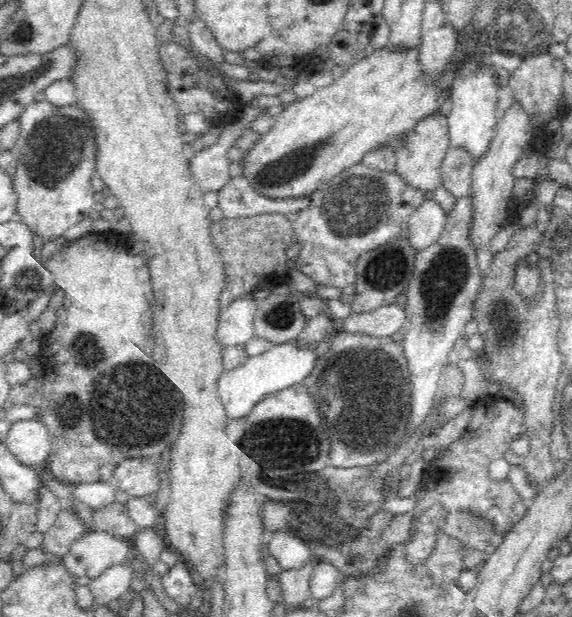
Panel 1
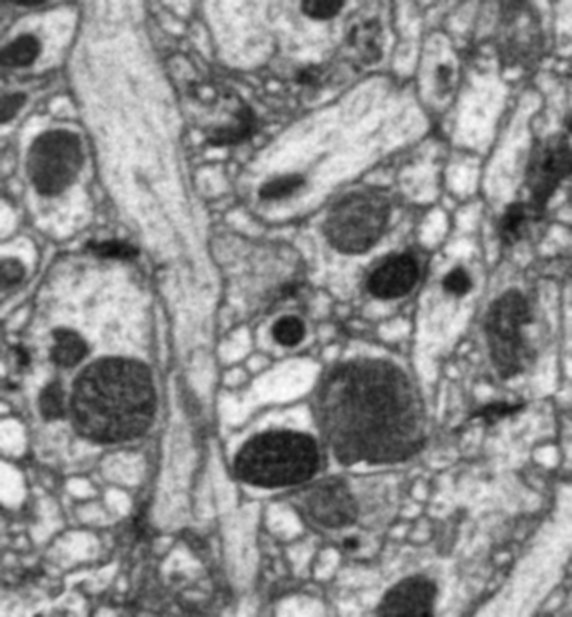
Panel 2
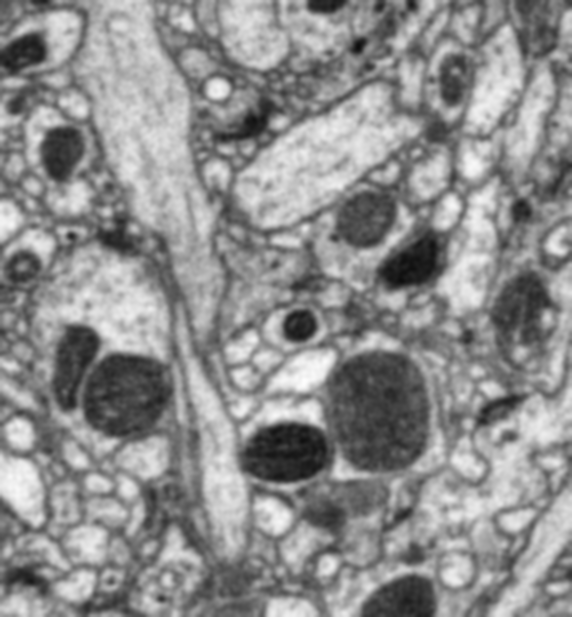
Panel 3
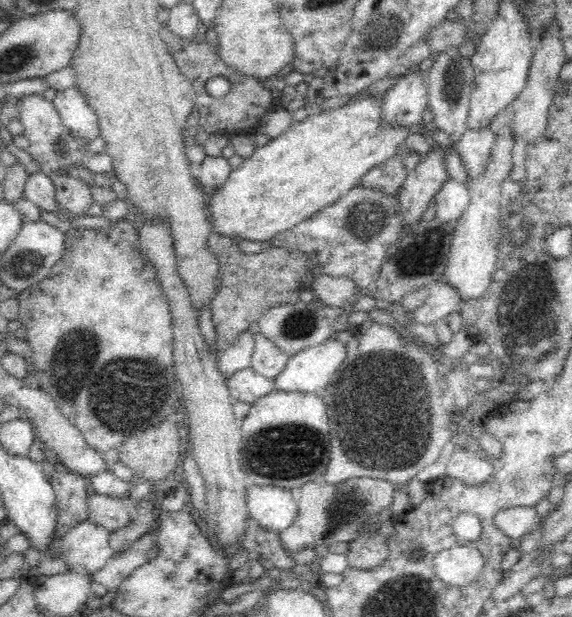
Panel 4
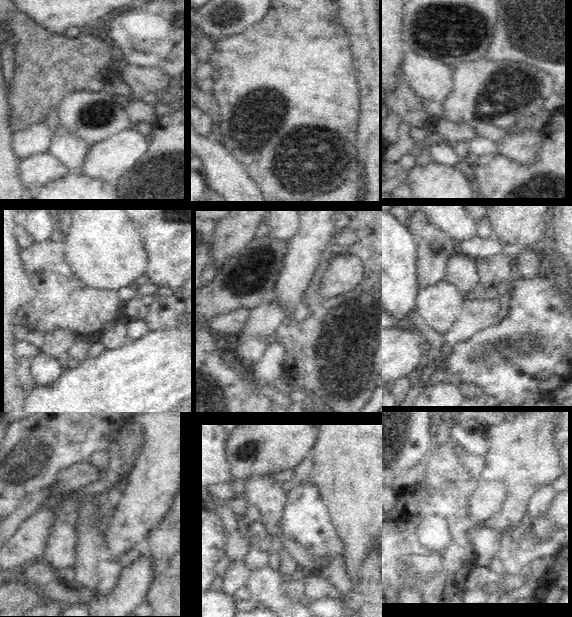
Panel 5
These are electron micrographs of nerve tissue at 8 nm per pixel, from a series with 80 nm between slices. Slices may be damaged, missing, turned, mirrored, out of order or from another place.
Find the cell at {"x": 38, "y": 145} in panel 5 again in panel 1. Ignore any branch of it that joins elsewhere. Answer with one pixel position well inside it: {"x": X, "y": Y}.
{"x": 236, "y": 328}

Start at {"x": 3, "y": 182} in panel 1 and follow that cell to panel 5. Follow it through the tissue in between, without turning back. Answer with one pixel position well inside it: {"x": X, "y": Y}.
{"x": 212, "y": 613}

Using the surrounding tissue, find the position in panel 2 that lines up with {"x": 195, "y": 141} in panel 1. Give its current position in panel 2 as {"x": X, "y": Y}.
{"x": 197, "y": 156}

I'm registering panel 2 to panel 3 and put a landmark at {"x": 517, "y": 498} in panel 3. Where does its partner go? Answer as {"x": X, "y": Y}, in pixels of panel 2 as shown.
{"x": 527, "y": 493}

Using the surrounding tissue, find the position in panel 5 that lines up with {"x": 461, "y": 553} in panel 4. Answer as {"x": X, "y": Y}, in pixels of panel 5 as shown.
{"x": 420, "y": 561}

